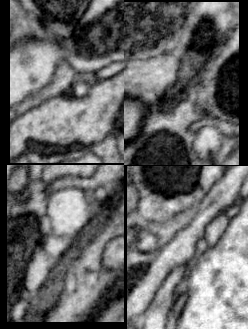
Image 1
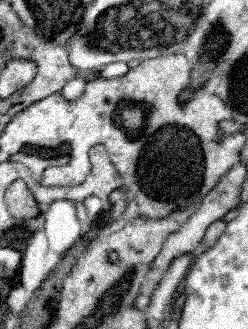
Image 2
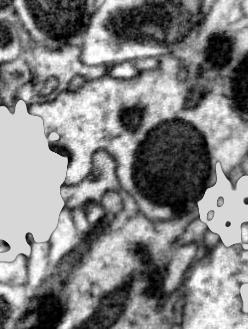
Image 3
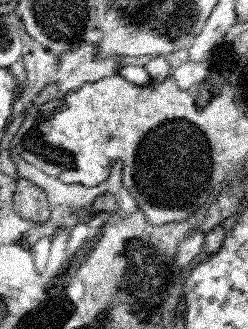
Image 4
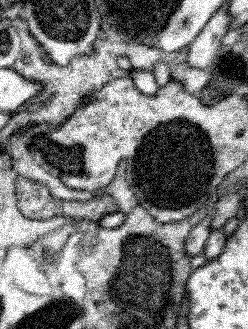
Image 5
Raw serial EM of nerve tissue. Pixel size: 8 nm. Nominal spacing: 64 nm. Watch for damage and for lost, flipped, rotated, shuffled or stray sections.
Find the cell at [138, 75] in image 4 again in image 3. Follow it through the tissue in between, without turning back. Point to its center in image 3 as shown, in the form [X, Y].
[125, 70]

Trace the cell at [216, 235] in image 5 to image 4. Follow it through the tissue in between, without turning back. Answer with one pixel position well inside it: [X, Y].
[212, 243]

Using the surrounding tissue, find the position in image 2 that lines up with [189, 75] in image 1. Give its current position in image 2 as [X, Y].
[199, 74]

